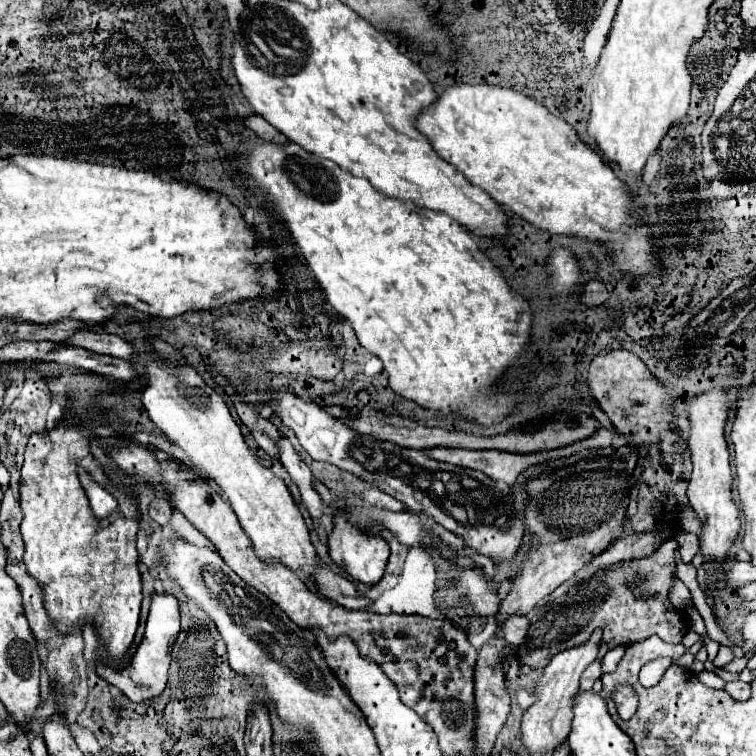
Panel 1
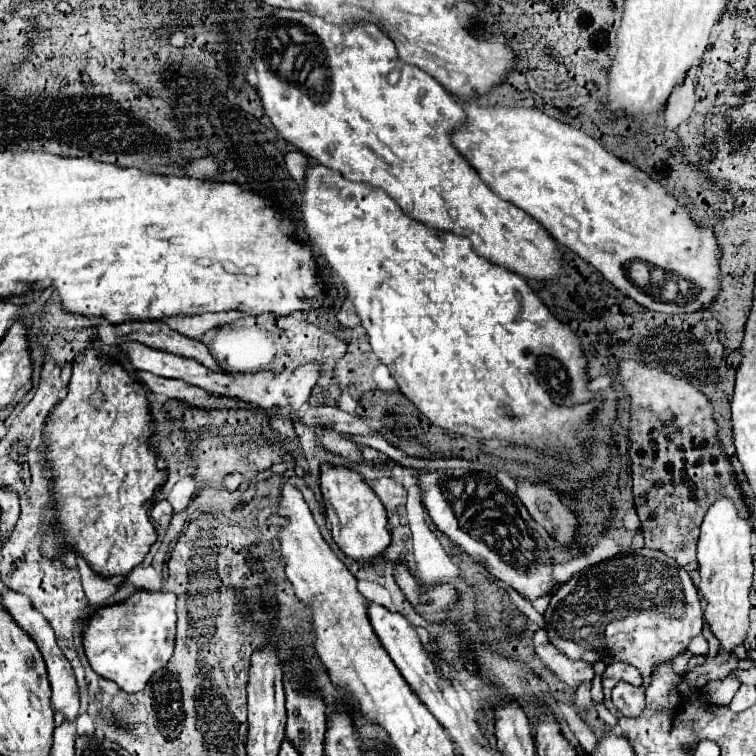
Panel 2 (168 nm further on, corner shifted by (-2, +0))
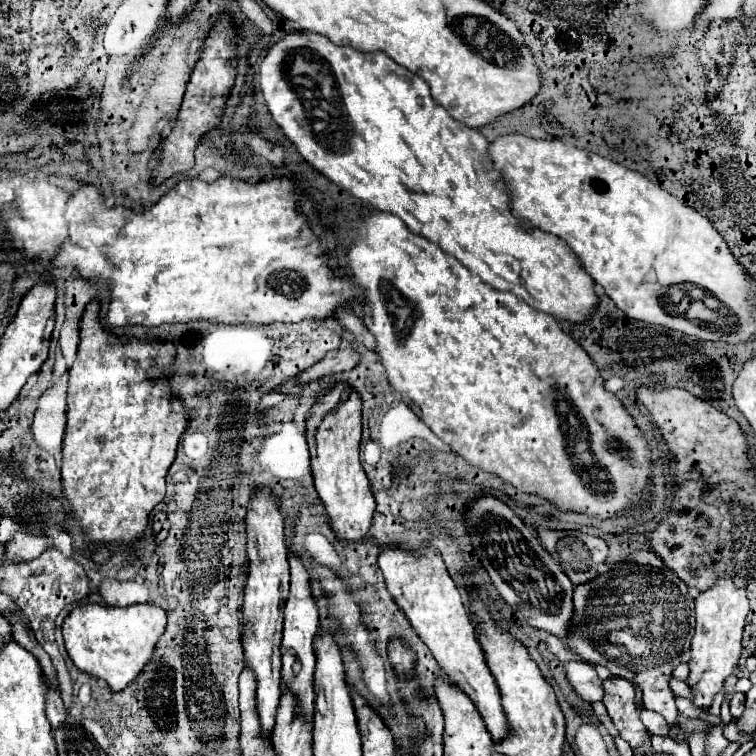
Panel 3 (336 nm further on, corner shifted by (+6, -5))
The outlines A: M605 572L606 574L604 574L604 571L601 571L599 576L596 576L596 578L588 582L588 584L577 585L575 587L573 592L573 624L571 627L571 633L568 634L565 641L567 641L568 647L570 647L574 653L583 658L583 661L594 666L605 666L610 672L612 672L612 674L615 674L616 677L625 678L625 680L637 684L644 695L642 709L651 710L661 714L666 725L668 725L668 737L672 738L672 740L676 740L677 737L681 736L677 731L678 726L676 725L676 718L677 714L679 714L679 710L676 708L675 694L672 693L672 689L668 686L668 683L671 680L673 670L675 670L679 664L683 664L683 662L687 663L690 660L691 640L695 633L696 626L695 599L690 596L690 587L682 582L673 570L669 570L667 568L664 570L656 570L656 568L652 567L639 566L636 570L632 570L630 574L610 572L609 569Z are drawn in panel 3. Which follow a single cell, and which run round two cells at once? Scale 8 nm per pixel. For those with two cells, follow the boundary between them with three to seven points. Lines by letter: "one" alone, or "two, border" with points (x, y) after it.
A: one

